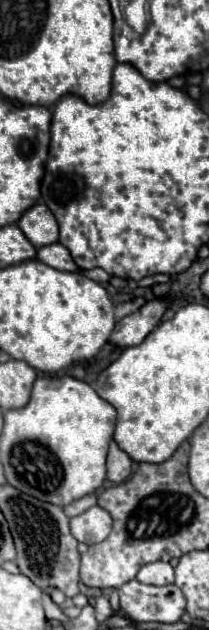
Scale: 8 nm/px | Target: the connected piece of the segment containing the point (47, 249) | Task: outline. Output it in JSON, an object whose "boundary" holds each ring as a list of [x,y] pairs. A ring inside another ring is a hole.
{"boundary":[[[52,243],[52,245],[44,245],[38,249],[36,259],[40,259],[42,263],[54,267],[54,269],[62,269],[62,271],[76,271],[76,263],[72,261],[68,249],[60,243]]]}

